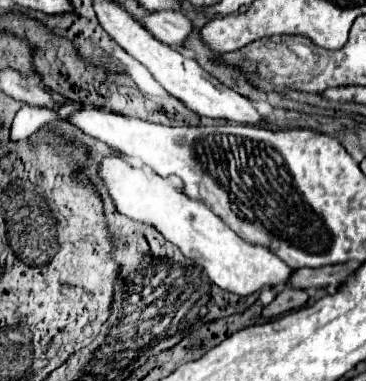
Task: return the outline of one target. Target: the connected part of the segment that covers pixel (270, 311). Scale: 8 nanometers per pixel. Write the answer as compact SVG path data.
M285 288L277 294L277 298L263 308L263 318L275 318L279 314L285 314L289 310L301 308L305 306L305 302L309 300L305 290L295 290L295 288Z

